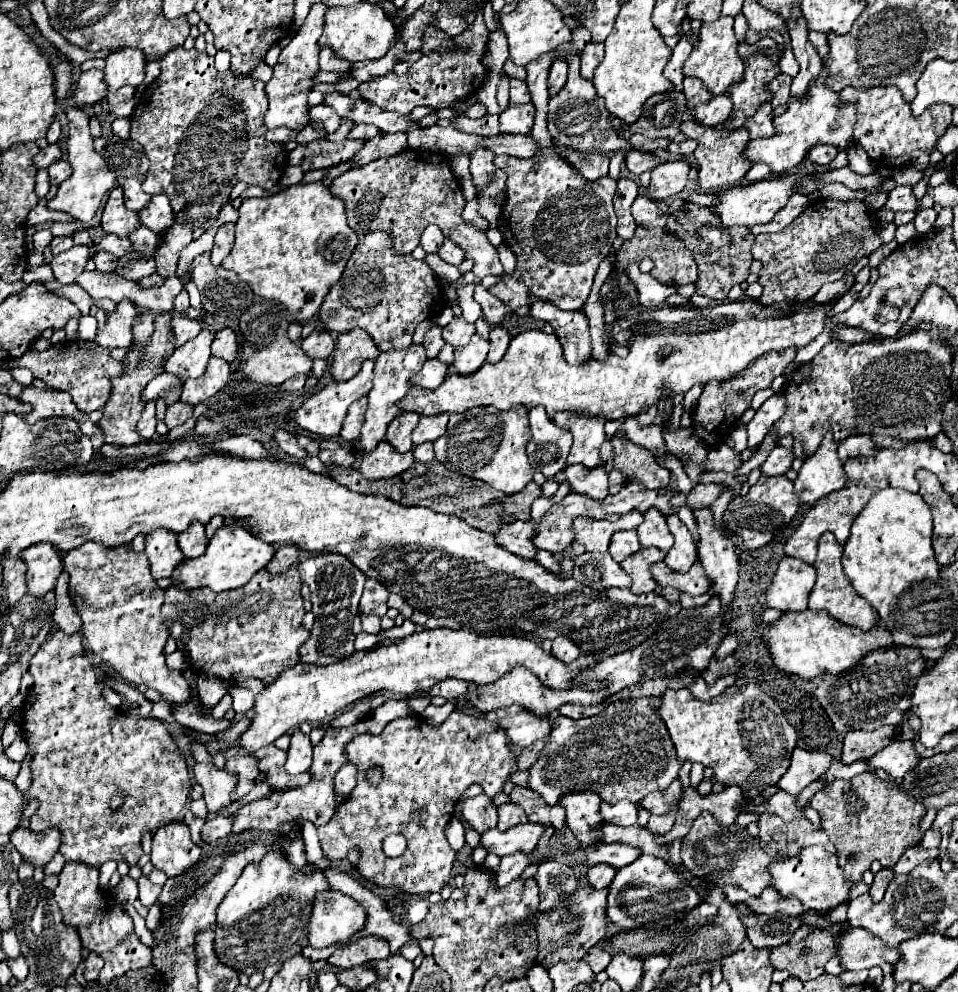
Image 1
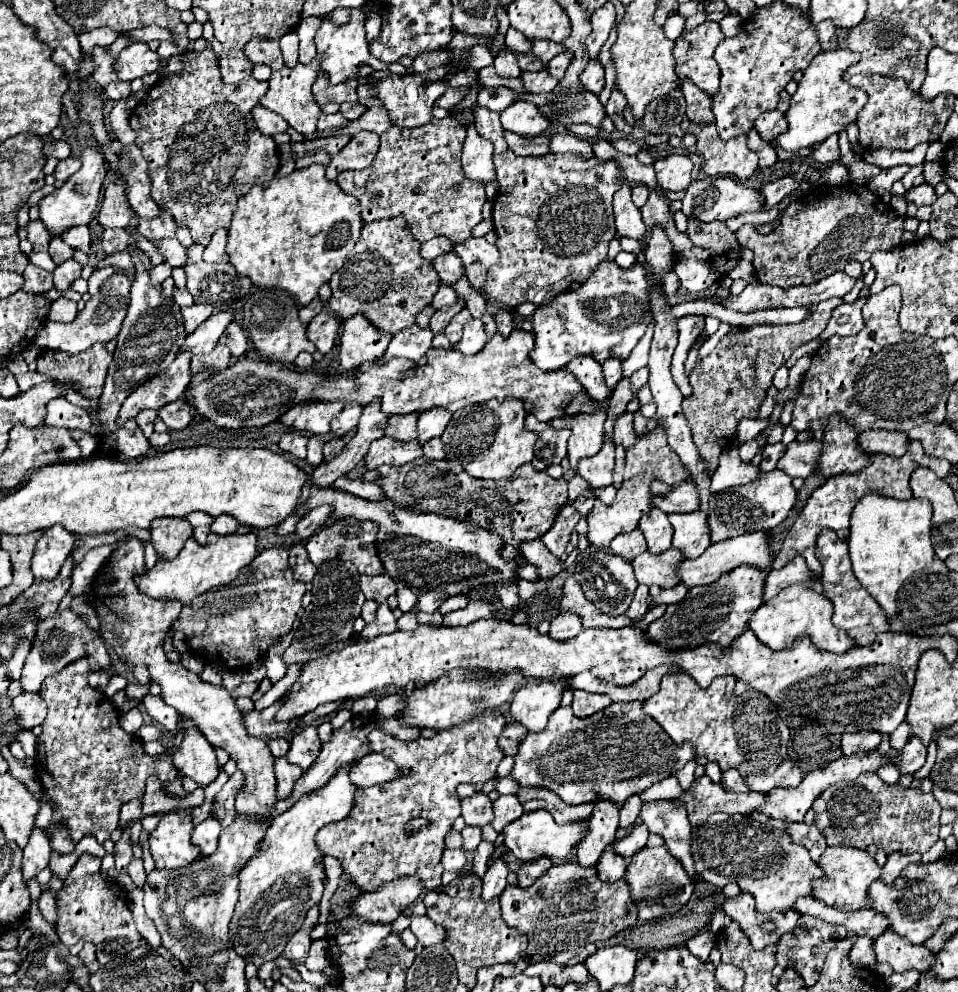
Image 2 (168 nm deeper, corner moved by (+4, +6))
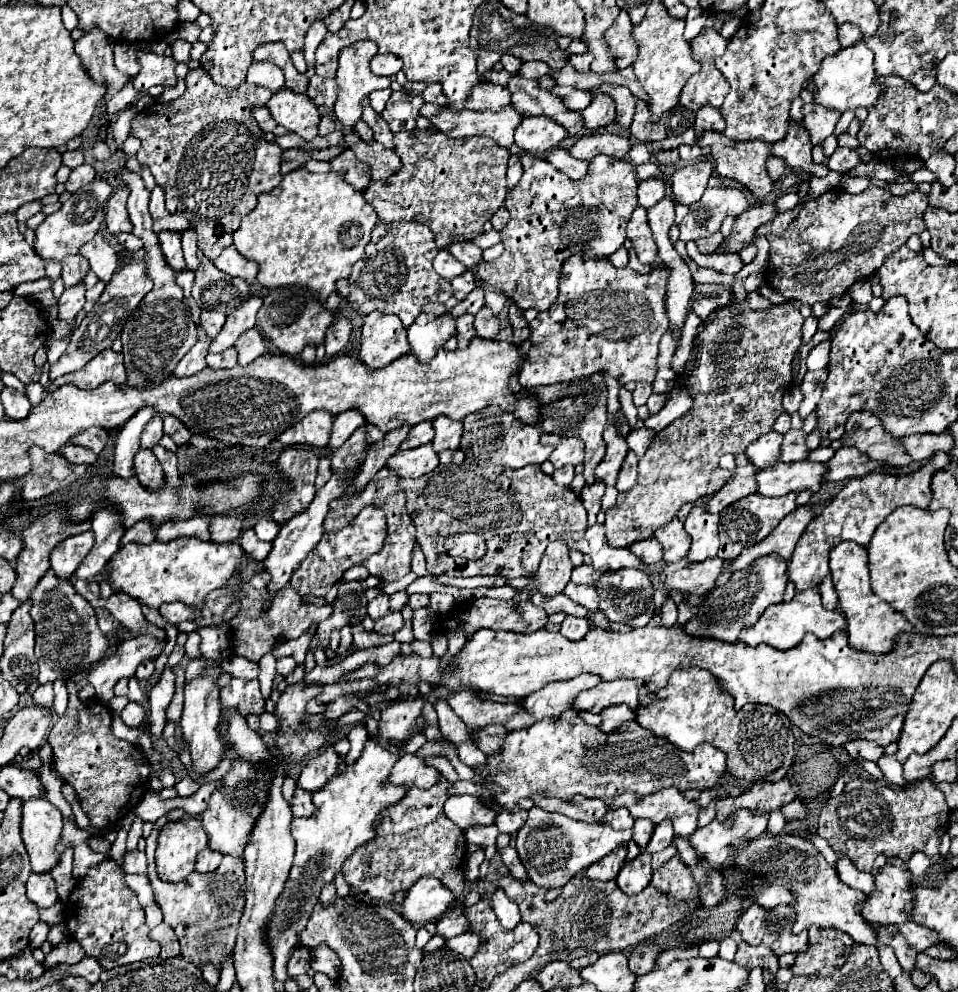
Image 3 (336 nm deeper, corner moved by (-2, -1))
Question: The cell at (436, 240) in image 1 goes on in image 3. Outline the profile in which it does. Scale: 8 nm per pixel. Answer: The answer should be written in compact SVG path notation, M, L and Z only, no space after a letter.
M440 250L440 252L436 254L436 258L434 258L434 270L436 270L442 278L450 280L450 278L460 276L462 272L466 272L466 266L460 264L448 250Z

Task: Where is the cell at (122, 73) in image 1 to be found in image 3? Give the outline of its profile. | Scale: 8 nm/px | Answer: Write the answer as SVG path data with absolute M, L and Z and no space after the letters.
M146 52L146 54L138 56L138 64L140 64L140 72L132 82L136 90L146 92L154 84L162 84L162 86L174 86L176 84L174 68L178 62L174 58Z

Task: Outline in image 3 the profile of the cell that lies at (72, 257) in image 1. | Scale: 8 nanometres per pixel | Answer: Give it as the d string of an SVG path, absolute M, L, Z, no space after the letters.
M78 282L70 288L64 290L64 294L60 296L60 306L58 306L58 318L74 318L82 306L84 306L84 294L86 294L86 284Z

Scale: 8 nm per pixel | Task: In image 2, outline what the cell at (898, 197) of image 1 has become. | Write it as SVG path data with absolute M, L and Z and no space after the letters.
M922 183L922 185L918 185L918 187L912 187L904 197L906 197L906 201L916 203L918 207L920 207L920 205L932 205L932 203L938 199L934 187L928 185L928 183Z

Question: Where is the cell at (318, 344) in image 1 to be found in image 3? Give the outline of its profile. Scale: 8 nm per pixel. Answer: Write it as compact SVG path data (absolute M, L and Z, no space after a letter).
M336 318L328 330L326 330L326 354L328 356L338 356L342 352L342 348L348 344L348 338L350 338L350 332L352 332L352 324L348 318Z

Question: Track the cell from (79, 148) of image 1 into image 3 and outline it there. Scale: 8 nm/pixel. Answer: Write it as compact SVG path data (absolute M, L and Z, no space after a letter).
M96 178L90 184L86 184L84 188L80 188L78 192L74 192L58 212L46 216L46 220L40 224L40 228L36 230L36 254L42 258L54 258L54 260L62 260L66 254L78 254L78 248L82 244L86 244L100 228L102 220L104 220L104 206L112 194L112 186L102 180Z

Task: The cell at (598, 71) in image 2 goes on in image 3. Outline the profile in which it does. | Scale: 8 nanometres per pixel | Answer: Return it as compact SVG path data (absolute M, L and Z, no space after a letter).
M594 94L592 102L588 108L582 110L582 118L586 128L600 128L610 122L614 122L616 110L614 110L614 100L608 94Z

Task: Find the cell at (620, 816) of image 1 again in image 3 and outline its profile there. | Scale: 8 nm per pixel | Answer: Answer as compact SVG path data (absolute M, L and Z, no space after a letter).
M638 818L638 820L634 822L634 828L632 828L632 840L634 840L640 848L646 848L652 830L654 830L654 824L650 824L650 820Z

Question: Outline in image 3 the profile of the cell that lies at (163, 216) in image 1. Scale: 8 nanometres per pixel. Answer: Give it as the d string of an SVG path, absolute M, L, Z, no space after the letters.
M162 231L158 234L158 240L168 264L174 270L184 270L186 266L184 266L184 258L182 258L180 232Z

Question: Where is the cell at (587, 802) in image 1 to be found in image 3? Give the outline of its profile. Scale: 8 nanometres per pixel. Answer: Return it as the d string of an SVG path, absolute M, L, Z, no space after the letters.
M616 848L602 860L590 864L586 870L586 876L592 880L614 880L624 860L626 860L626 848Z

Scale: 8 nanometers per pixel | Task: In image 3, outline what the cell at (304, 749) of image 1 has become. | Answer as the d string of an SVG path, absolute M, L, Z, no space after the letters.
M326 746L320 754L308 760L308 764L304 766L298 778L298 788L308 790L308 792L316 792L318 788L322 788L336 774L338 760L340 756L334 752L334 748Z

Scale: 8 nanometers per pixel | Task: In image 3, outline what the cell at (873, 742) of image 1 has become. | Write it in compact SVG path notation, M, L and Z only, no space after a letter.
M854 740L854 742L848 742L846 746L846 752L856 760L856 758L862 758L862 760L872 760L872 762L878 762L880 756L882 756L882 746L870 742L870 740Z

